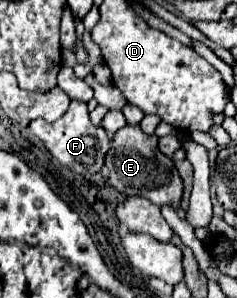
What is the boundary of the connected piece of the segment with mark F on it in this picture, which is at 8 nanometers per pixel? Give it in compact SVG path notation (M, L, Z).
M72 101L68 111L54 123L46 123L44 119L34 119L30 123L30 131L46 145L46 149L70 171L74 173L98 173L104 165L106 151L110 149L110 137L102 127L94 127L88 109L80 101Z

